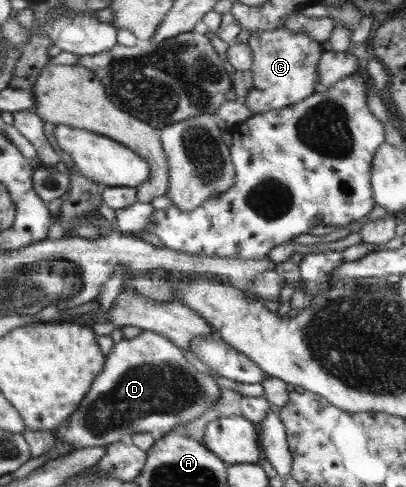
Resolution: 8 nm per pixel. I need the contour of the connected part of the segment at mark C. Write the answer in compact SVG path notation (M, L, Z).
M285 27L266 31L252 31L248 45L253 51L253 62L250 70L254 75L252 79L253 86L243 101L247 108L251 109L252 113L263 114L272 109L285 108L306 99L315 91L323 88L317 82L317 69L320 56L325 50L322 43L312 40L306 32L293 31Z

